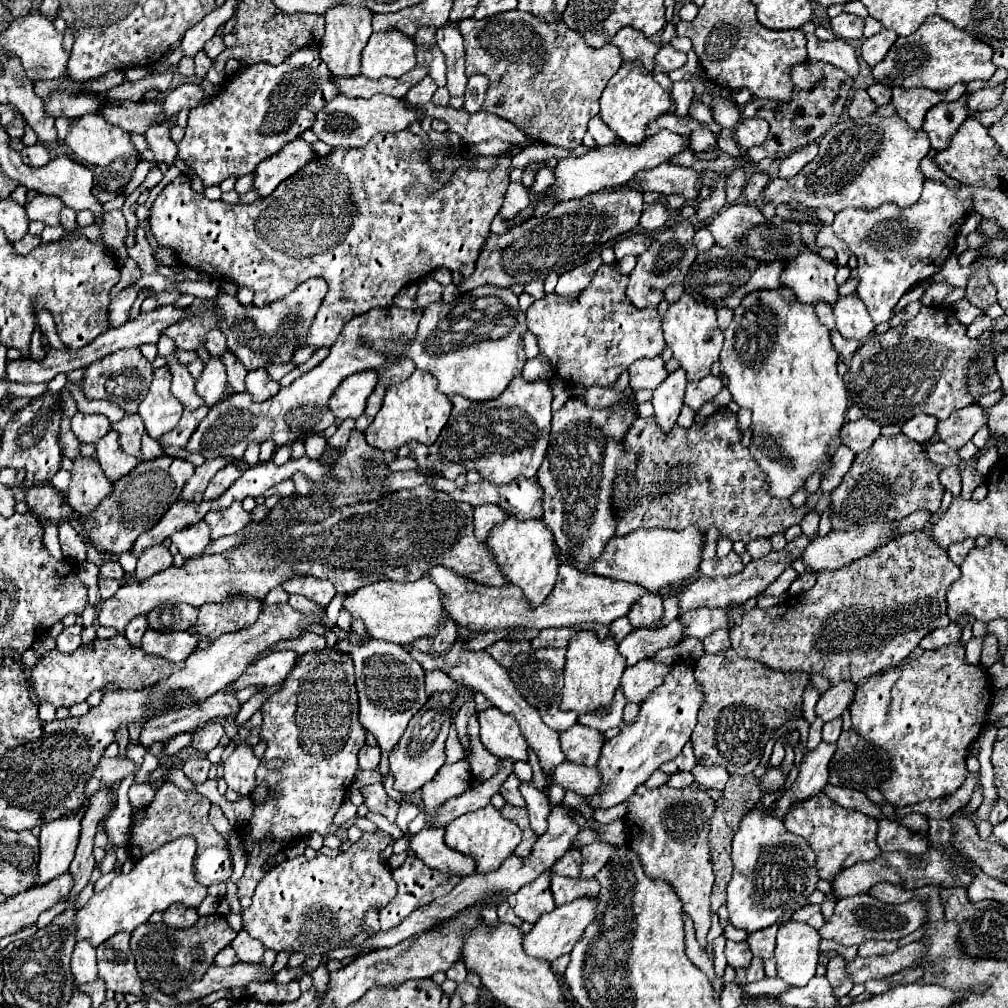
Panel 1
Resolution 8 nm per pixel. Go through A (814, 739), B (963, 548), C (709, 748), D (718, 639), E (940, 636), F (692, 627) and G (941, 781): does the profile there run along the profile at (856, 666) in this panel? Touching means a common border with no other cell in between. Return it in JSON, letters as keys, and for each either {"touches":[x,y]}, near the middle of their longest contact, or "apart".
{"A":"apart","B":{"touches":[951,559]},"C":{"touches":[766,665]},"D":{"touches":[729,637]},"E":{"touches":[932,631]},"F":{"touches":[728,619]},"G":{"touches":[879,672]}}

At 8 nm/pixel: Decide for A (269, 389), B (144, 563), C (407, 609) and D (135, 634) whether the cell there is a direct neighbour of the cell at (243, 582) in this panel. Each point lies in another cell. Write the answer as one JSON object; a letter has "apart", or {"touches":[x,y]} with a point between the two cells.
{"A":"apart","B":{"touches":[152,575]},"C":{"touches":[386,579]},"D":{"touches":[131,619]}}

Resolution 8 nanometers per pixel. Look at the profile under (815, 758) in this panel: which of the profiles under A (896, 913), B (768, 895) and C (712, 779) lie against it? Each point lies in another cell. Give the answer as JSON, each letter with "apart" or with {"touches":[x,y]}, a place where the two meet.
{"A":"apart","B":{"touches":[776,815]},"C":"apart"}

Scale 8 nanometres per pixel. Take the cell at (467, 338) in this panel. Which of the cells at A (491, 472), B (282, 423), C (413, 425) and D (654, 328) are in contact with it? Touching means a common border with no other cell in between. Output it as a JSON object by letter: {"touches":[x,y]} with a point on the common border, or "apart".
{"A":{"touches":[486,399]},"B":{"touches":[403,342]},"C":{"touches":[435,379]},"D":{"touches":[525,320]}}

